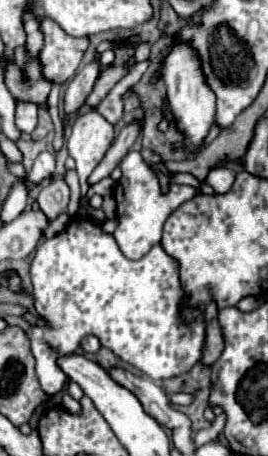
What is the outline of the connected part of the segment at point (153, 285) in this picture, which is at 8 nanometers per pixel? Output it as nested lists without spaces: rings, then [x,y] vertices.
[[[74,218],[64,232],[60,232],[54,238],[48,238],[42,246],[38,246],[30,274],[34,286],[34,306],[38,316],[46,322],[46,326],[32,326],[30,330],[32,354],[36,358],[36,374],[46,394],[52,396],[58,394],[66,382],[66,374],[58,370],[58,362],[54,362],[50,346],[54,346],[58,354],[74,354],[80,340],[88,334],[98,336],[102,346],[110,348],[116,356],[120,356],[136,370],[144,372],[144,376],[152,378],[154,382],[186,374],[202,356],[204,346],[202,310],[178,312],[178,300],[184,296],[178,278],[178,266],[162,250],[160,244],[156,244],[140,260],[128,260],[120,252],[112,234],[102,232],[100,224],[88,218]]]

